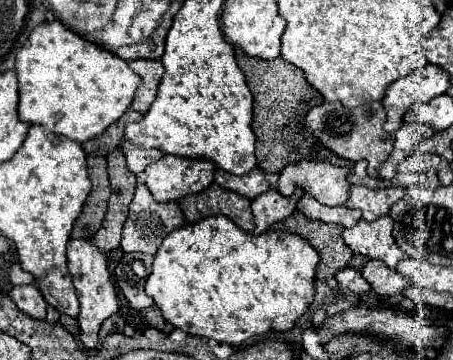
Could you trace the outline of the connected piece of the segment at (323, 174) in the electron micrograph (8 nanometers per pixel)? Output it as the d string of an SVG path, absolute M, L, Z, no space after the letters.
M299 161L279 173L277 191L289 197L295 187L301 187L323 205L345 205L349 193L347 175L347 167L337 167L327 161Z

